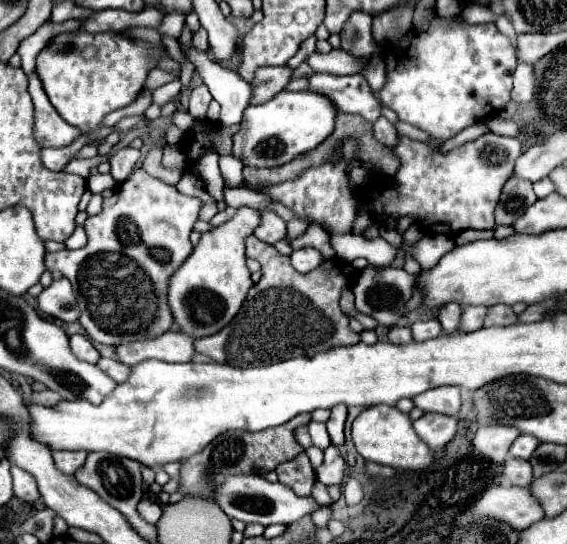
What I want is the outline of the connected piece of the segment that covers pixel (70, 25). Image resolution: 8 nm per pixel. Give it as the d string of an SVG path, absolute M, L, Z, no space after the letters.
M88 18L78 20L68 20L68 22L54 23L45 22L39 29L29 37L25 38L18 47L17 53L21 57L21 68L26 75L35 70L35 59L40 50L46 45L48 40L63 32L74 32L86 22Z

